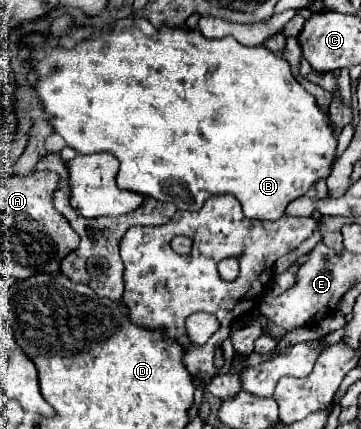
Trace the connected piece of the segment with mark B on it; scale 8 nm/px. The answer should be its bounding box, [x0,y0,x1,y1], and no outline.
[26,16,336,220]

